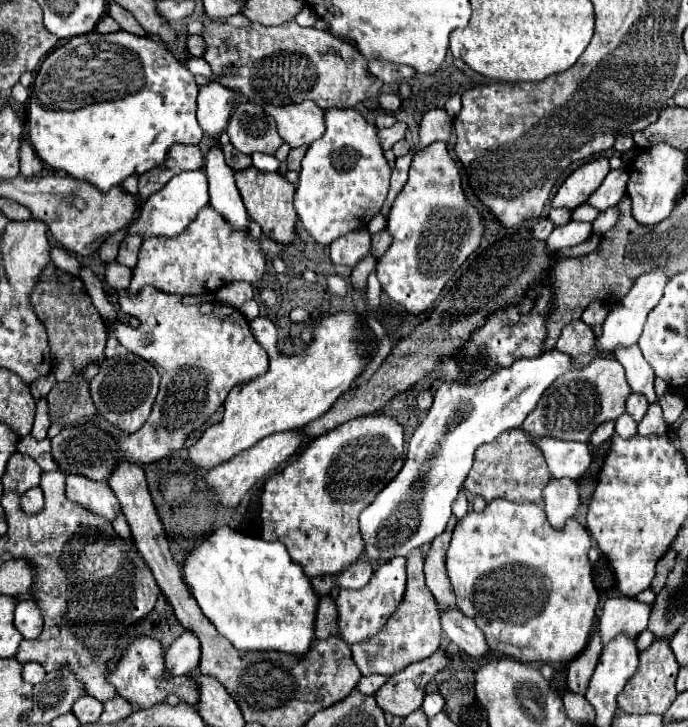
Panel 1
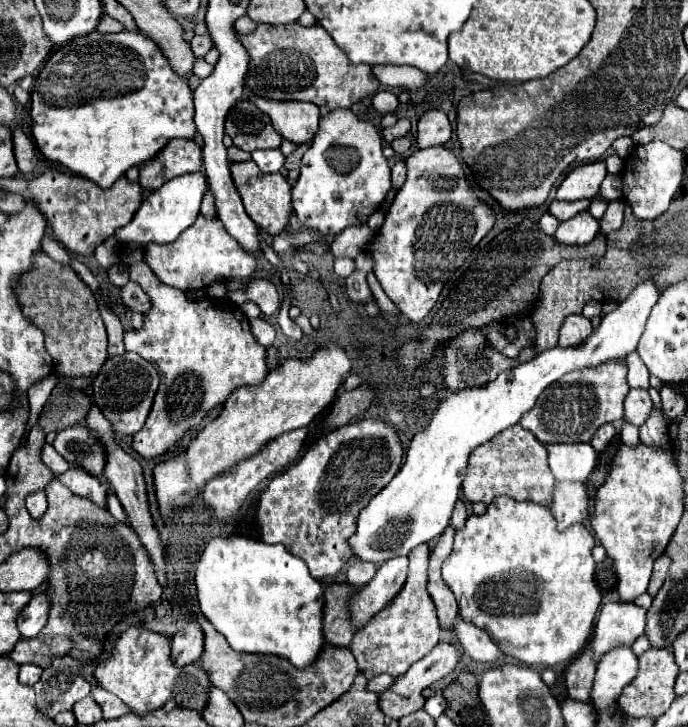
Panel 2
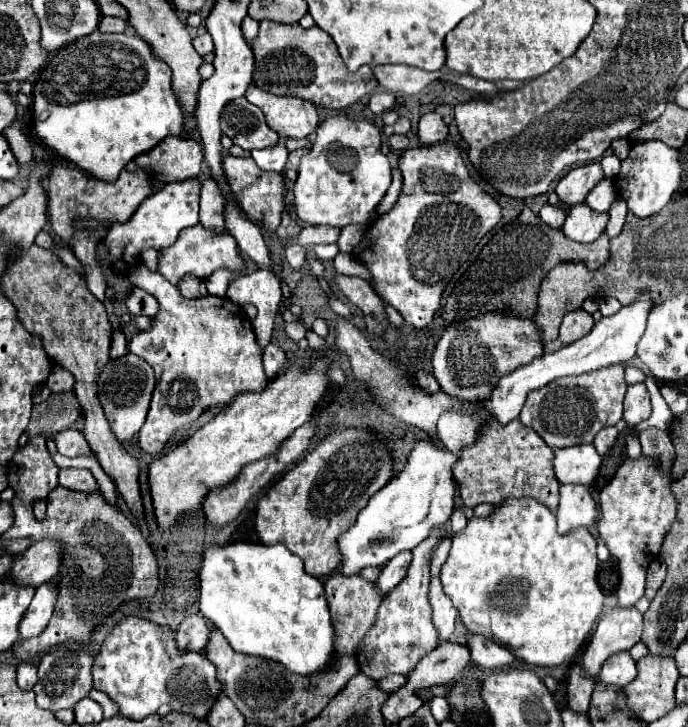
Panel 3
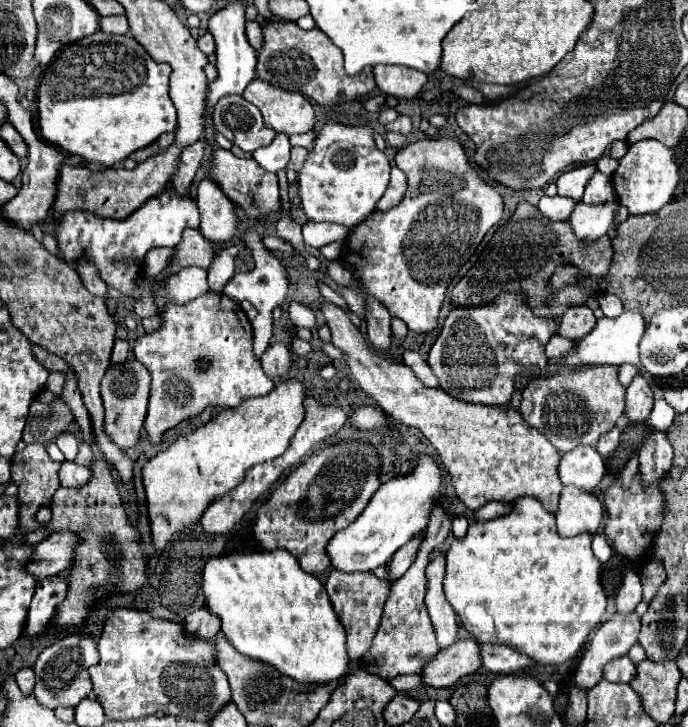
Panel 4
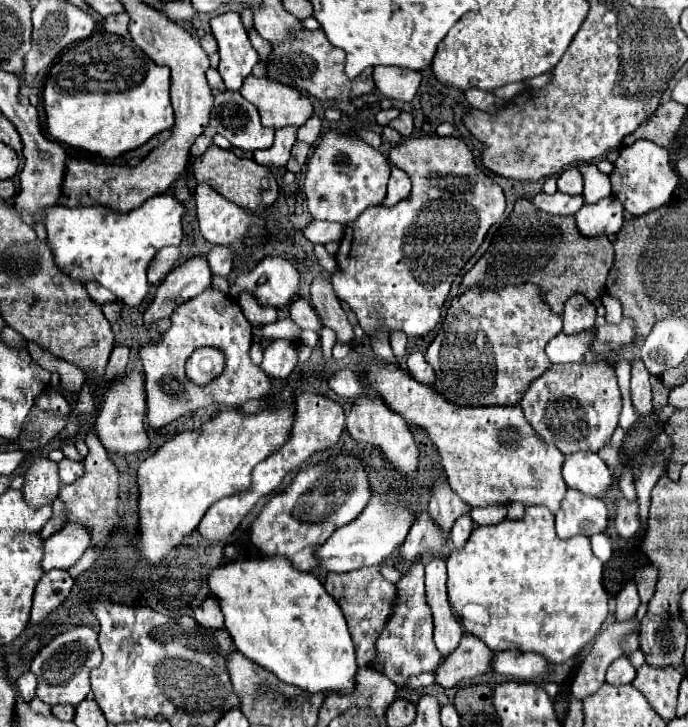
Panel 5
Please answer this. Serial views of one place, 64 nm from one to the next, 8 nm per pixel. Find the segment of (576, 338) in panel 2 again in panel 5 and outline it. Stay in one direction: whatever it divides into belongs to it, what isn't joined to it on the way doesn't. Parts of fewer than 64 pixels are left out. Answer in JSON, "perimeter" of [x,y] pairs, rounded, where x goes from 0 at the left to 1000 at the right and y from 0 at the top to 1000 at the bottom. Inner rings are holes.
{"perimeter":[[[837,404],[837,407],[826,410],[817,437],[820,437],[820,457],[837,459],[837,457],[846,457],[846,454],[855,454],[863,448],[866,424],[852,407]]]}

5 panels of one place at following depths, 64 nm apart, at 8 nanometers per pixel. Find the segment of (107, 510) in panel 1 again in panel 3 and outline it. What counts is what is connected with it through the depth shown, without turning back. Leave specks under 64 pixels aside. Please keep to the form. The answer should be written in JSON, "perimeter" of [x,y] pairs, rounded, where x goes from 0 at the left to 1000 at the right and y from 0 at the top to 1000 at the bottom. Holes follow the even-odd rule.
{"perimeter":[[[113,644],[87,646],[87,669],[102,671],[102,674],[122,674],[122,677],[142,671],[134,649],[131,646],[113,646]]]}

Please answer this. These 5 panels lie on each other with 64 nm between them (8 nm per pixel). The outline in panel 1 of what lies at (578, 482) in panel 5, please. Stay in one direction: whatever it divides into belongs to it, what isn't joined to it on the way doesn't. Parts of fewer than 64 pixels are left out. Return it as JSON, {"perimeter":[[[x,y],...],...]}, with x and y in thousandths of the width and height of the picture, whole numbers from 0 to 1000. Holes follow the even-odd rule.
{"perimeter":[[[785,602],[779,605],[779,611],[791,622],[802,657],[840,660],[860,638],[860,622],[855,611],[820,608],[805,602]]]}

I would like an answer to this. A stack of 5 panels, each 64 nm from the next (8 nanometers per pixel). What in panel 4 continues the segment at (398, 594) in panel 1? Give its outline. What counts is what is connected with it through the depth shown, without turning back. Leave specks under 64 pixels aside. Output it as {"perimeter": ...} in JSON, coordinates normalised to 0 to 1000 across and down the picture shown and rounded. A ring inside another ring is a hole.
{"perimeter":[[[602,737],[593,748],[587,748],[587,751],[573,762],[573,768],[570,768],[567,779],[564,779],[567,801],[573,801],[576,795],[581,795],[581,792],[599,779],[599,773],[602,773],[602,768],[605,768],[605,759],[608,759],[610,748],[613,748],[613,737]]]}

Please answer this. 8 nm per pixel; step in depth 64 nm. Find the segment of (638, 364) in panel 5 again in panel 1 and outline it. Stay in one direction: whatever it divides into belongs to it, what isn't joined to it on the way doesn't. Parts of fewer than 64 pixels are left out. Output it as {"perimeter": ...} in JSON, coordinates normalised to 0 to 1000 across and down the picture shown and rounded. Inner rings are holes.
{"perimeter":[[[919,539],[919,542],[913,545],[913,550],[910,550],[910,567],[913,567],[922,578],[927,578],[927,580],[936,575],[942,558],[945,558],[945,553],[939,550],[939,545],[936,545],[936,542],[927,542],[927,539]]]}

